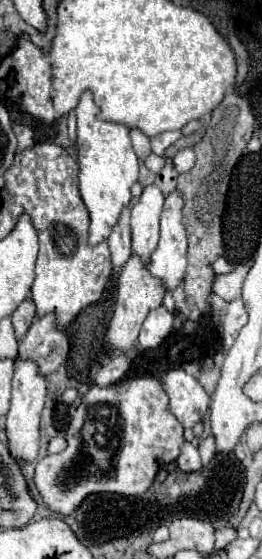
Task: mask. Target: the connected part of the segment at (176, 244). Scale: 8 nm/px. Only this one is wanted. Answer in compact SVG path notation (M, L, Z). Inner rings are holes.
M174 189L164 203L160 217L160 241L156 251L152 251L150 273L166 283L166 289L174 289L186 273L186 229L182 225L182 193Z

